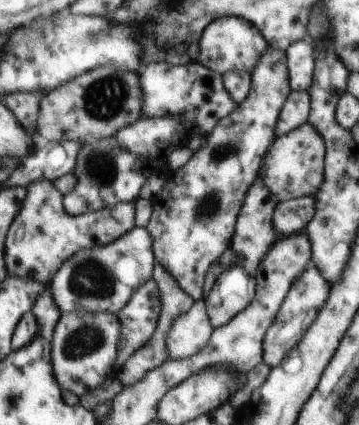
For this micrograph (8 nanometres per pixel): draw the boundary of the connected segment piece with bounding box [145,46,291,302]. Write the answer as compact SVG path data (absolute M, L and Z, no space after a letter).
M268 46L251 71L251 88L246 99L238 103L237 109L229 117L218 122L218 125L205 137L206 145L198 150L198 153L194 153L193 158L190 158L185 166L168 173L162 190L150 199L153 212L145 228L153 238L153 254L156 256L156 262L177 280L195 302L204 300L202 287L208 269L232 246L237 218L245 203L244 198L248 196L249 190L260 174L264 156L276 140L275 127L281 109L291 92L288 76L285 52Z

